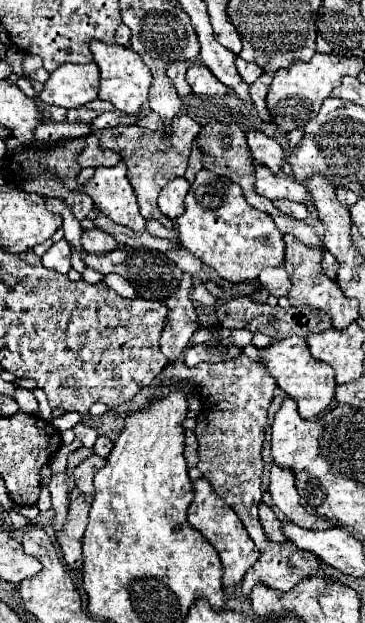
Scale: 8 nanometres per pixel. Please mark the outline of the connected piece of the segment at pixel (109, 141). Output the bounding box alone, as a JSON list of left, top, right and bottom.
[100,115,200,229]

